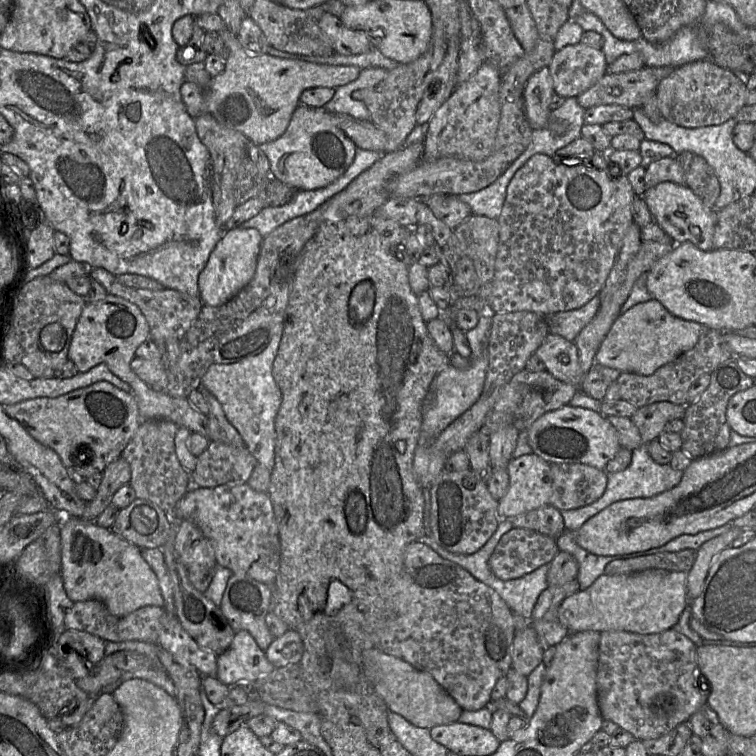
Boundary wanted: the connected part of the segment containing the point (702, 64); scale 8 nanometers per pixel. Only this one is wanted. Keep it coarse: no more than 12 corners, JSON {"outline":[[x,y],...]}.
{"outline":[[710,60],[674,68],[654,94],[662,119],[722,124],[745,78]]}

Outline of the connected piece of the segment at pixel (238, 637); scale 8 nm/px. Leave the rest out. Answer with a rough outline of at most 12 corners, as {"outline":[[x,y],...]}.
{"outline":[[246,630],[217,656],[216,678],[252,685],[276,669]]}

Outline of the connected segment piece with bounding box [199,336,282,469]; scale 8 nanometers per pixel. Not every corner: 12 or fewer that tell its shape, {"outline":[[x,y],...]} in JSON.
{"outline":[[280,336],[244,361],[211,365],[217,399],[259,465],[274,465]]}

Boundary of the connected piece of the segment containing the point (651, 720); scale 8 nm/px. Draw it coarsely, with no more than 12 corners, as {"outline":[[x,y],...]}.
{"outline":[[675,629],[602,632],[603,719],[640,741],[707,702]]}

